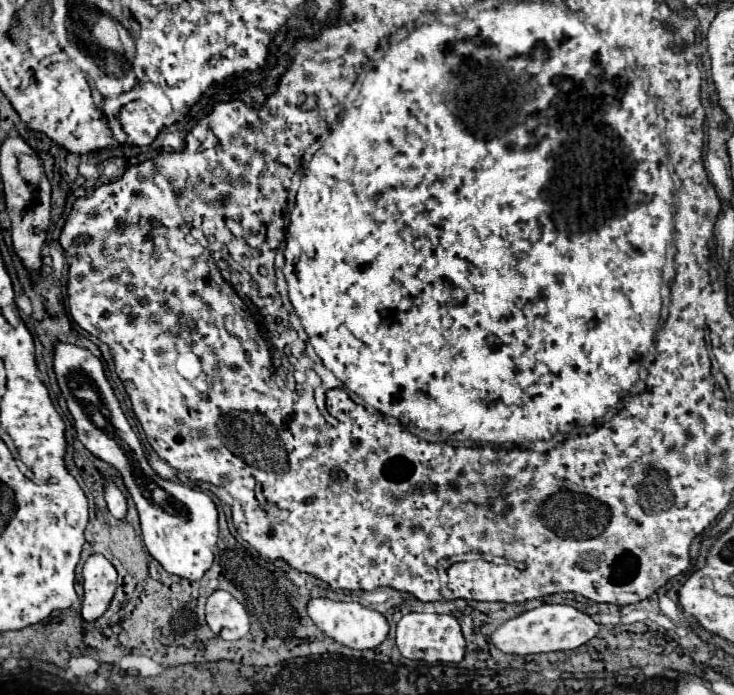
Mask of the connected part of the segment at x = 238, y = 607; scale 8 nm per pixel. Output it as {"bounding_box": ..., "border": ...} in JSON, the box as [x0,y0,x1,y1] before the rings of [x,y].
{"bounding_box":[206,590,250,640],"border":[[[216,590],[206,600],[206,624],[224,640],[238,640],[248,634],[250,620],[244,606],[228,592]]]}

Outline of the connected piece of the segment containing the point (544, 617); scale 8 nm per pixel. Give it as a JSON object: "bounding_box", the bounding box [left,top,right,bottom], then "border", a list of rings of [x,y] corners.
{"bounding_box":[492,604,600,654],"border":[[[542,604],[534,610],[522,612],[498,626],[492,634],[492,642],[506,654],[540,654],[552,650],[574,650],[598,634],[600,626],[584,612],[566,604]]]}

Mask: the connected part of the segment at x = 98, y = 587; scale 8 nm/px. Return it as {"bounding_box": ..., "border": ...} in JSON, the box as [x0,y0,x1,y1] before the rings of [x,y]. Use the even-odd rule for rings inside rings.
{"bounding_box":[81,554,118,622],"border":[[[92,554],[82,572],[84,584],[84,600],[82,600],[81,616],[86,622],[100,618],[116,592],[118,572],[114,564],[102,554]]]}

